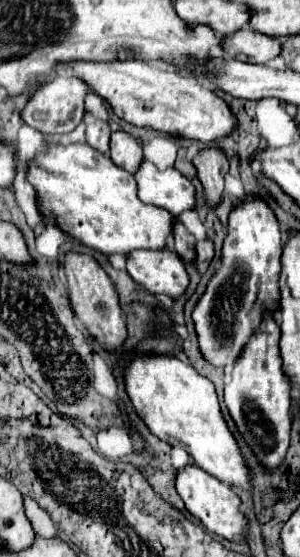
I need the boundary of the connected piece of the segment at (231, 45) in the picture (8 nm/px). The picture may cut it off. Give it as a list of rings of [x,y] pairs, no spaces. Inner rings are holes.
[[[242,28],[234,36],[226,38],[224,50],[228,58],[240,60],[240,62],[252,62],[252,64],[266,64],[268,60],[274,60],[282,52],[282,42],[274,36],[260,34],[256,30]]]

